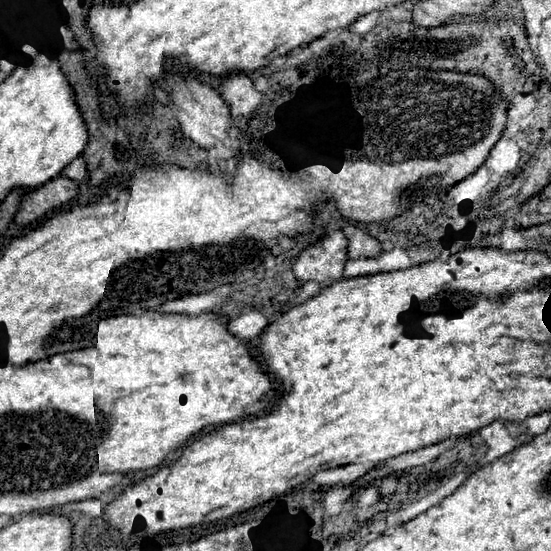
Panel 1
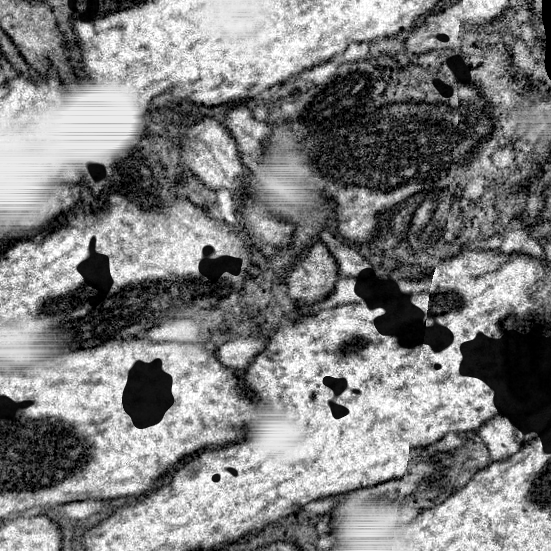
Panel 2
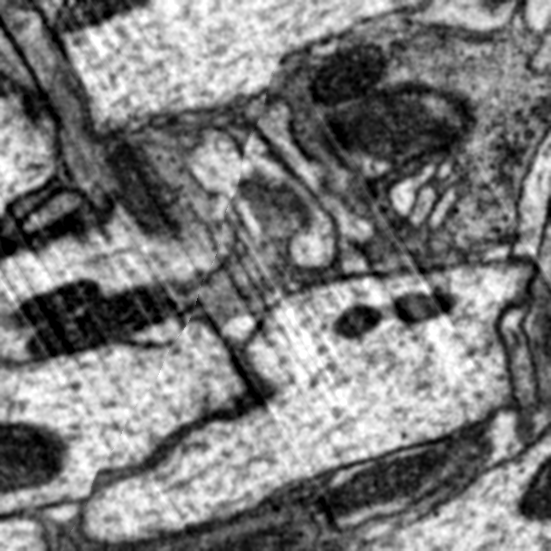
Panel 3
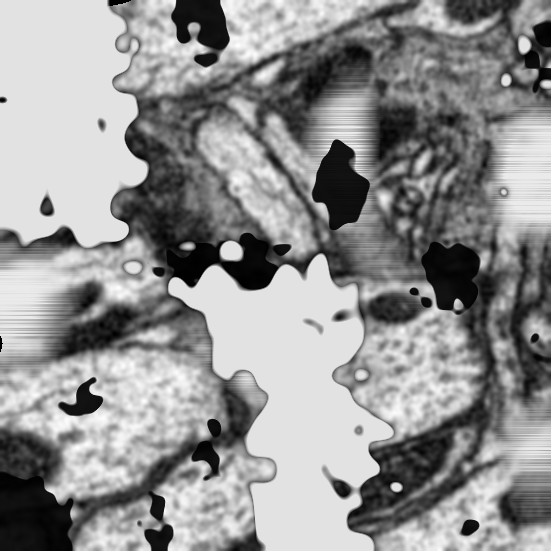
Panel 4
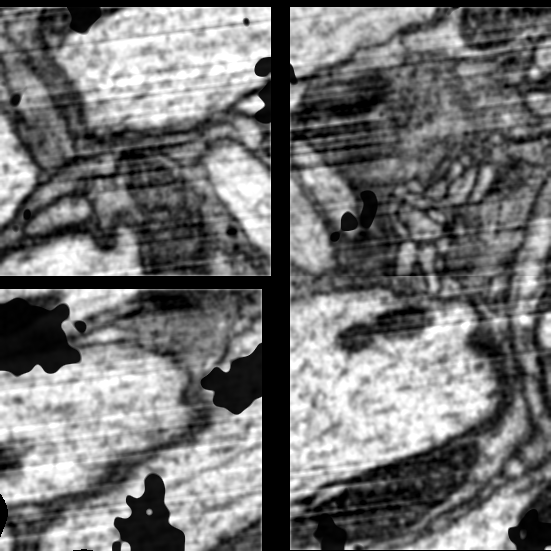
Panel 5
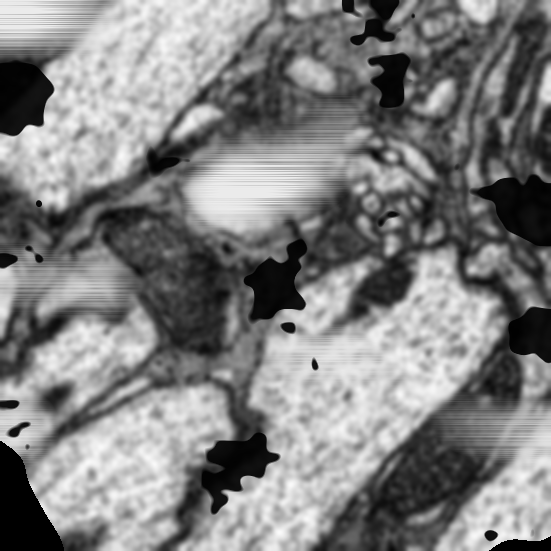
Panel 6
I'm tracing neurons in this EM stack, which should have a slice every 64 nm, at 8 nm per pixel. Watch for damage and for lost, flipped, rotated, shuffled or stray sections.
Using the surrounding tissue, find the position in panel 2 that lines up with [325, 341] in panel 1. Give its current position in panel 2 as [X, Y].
[322, 366]

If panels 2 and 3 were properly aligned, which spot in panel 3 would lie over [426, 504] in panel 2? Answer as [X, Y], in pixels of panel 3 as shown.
[430, 503]

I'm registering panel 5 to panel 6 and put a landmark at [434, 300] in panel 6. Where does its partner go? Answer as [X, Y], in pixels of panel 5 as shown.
[427, 357]

